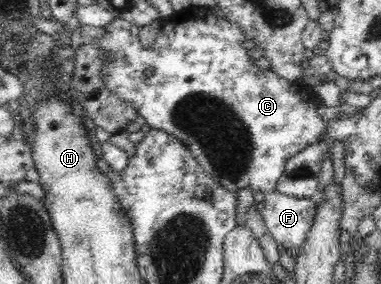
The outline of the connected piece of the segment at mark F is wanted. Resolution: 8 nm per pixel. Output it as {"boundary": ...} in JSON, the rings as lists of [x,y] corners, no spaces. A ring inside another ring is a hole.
{"boundary":[[[277,191],[267,192],[264,197],[265,206],[261,212],[269,235],[280,245],[280,248],[289,249],[287,253],[297,259],[301,245],[307,239],[307,233],[315,221],[318,201],[312,198],[297,198],[297,196],[283,195]]]}

